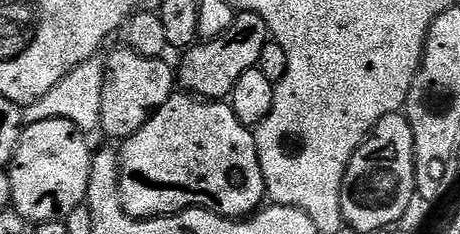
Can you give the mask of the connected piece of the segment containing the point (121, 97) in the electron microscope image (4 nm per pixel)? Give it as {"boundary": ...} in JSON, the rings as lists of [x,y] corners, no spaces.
{"boundary":[[[128,49],[110,53],[109,59],[104,60],[105,76],[103,77],[100,134],[105,134],[109,139],[117,139],[116,141],[130,139],[139,129],[143,129],[145,122],[175,94],[175,71],[172,66],[168,67],[165,62],[164,58],[143,57]]]}

